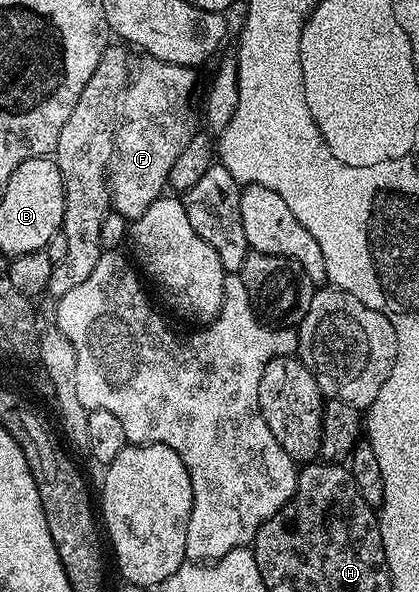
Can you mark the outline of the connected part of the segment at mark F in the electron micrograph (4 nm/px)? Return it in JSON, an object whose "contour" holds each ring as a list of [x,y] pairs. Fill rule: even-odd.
{"contour":[[[145,59],[140,69],[135,69],[134,79],[130,88],[136,91],[136,112],[124,125],[117,127],[114,132],[114,163],[110,168],[110,204],[128,222],[135,222],[146,214],[146,210],[155,200],[160,199],[169,183],[168,175],[178,154],[185,150],[193,133],[197,131],[196,116],[192,113],[192,95],[196,92],[195,67],[182,64],[171,64],[165,60]]]}

